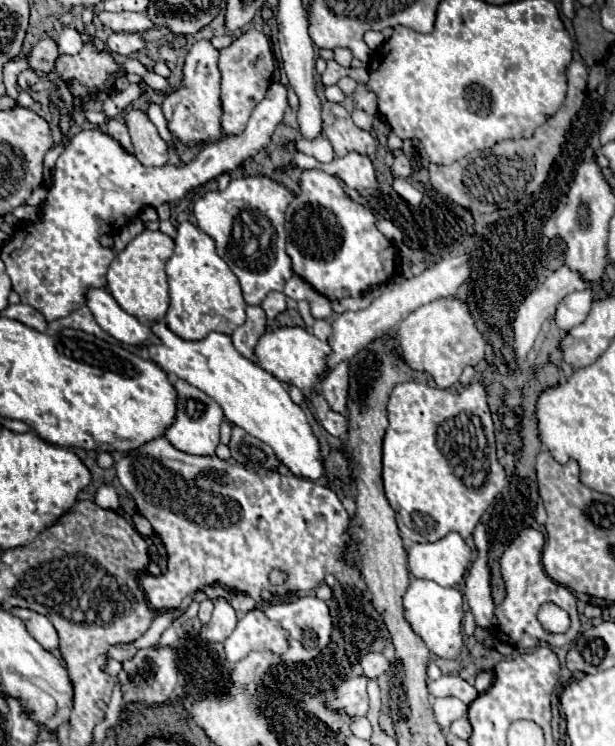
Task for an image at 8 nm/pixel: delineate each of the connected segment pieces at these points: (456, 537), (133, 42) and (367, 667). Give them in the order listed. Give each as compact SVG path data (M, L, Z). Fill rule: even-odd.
M448 533L434 543L416 543L408 551L410 573L442 587L456 587L470 565L472 549L460 533Z
M112 33L108 37L108 41L106 41L106 47L112 53L128 57L128 55L144 49L144 39L140 35L136 35L136 33Z
M368 653L362 657L360 661L362 671L368 679L378 679L380 675L384 675L390 669L390 663L386 661L386 657L382 653Z

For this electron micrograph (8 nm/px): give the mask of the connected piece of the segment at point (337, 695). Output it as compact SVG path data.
M364 675L346 679L338 689L332 691L332 695L326 697L328 707L342 715L348 715L348 717L366 715L368 713L366 683L368 683L368 679Z

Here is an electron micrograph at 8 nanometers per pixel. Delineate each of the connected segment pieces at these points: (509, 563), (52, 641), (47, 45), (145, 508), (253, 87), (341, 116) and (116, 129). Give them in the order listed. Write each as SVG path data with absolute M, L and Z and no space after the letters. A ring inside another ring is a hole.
M522 529L522 533L506 547L506 551L500 557L500 573L504 579L504 589L506 589L506 597L504 601L494 609L494 617L498 623L498 633L502 637L502 633L508 637L506 643L516 647L516 649L530 649L536 647L540 641L546 641L554 647L564 647L566 643L574 641L574 637L580 633L580 619L578 619L578 611L576 611L576 597L560 583L556 583L554 579L550 579L542 567L542 547L544 547L544 535L536 529ZM546 601L554 601L558 607L566 609L570 619L572 619L572 627L568 629L568 633L556 635L556 637L532 637L532 627L540 627L536 613L538 613L538 605L546 603Z
M12 609L12 613L26 623L28 633L30 633L46 651L56 651L56 649L58 649L58 633L56 633L56 629L54 629L54 625L50 623L48 617L44 617L44 615L40 615L40 613L34 613L34 611L30 611L30 609Z
M44 39L30 49L28 65L36 73L48 73L48 71L54 71L56 57L58 57L58 45L52 39Z
M156 437L154 441L126 453L116 463L116 475L120 485L134 497L138 511L150 521L166 545L166 573L158 577L142 573L142 577L138 577L138 583L142 585L154 611L172 611L180 607L188 593L212 583L224 583L232 591L246 593L256 603L262 603L264 599L260 593L264 589L274 597L284 597L296 591L312 591L328 573L336 575L344 571L340 557L348 541L346 529L350 515L330 487L270 469L246 469L234 459L182 453L164 437ZM272 569L284 569L288 573L288 581L274 587L268 581L268 573Z
M250 29L240 35L230 47L220 49L220 99L222 99L222 129L230 135L238 135L246 129L246 121L254 107L266 95L274 73L274 55L270 49L270 41L264 33Z
M324 103L322 105L322 119L324 119L324 135L330 139L336 157L344 157L350 151L356 151L356 153L374 157L374 153L376 153L376 141L374 141L374 137L368 131L360 131L352 123L350 113L342 105L338 105L338 103Z
M108 119L108 133L110 133L110 137L112 137L114 141L120 143L120 147L122 147L124 151L128 151L130 155L134 155L134 151L132 151L132 141L130 141L130 133L128 133L128 129L126 129L124 123L120 123L120 121L116 121L116 119Z

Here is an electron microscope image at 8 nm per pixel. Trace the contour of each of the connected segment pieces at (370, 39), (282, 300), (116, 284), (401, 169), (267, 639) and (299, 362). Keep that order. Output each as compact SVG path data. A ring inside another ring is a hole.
M370 30L364 34L364 41L372 51L376 51L384 43L385 38L381 32Z
M272 291L264 301L262 301L262 309L266 313L268 319L274 319L276 315L280 315L286 309L286 295Z
M142 231L134 237L124 251L116 255L108 269L108 291L116 303L134 315L138 321L158 323L168 311L168 283L164 265L174 253L174 241L160 231Z
M396 155L392 171L394 171L396 177L410 177L412 175L412 165L410 165L410 161L404 155Z
M254 609L238 621L224 647L230 663L244 659L250 651L272 651L280 657L288 649L288 637L286 629L282 629L276 621L270 621L262 609Z
M280 327L274 331L266 331L256 349L258 365L272 373L276 379L296 385L302 391L314 391L316 385L328 375L330 369L326 369L326 353L330 353L330 345L316 339L312 333L308 333L302 327Z

